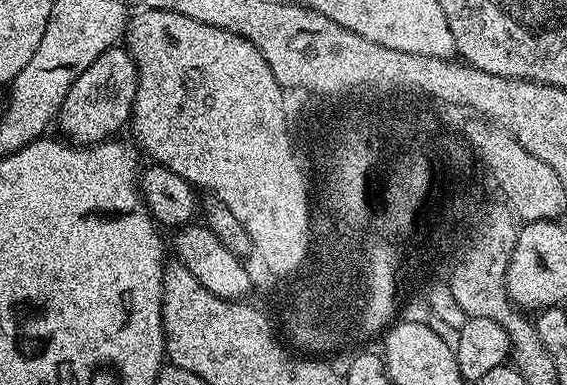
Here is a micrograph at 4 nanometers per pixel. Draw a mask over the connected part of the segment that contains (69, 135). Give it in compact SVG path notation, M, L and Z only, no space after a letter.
M115 47L104 51L100 55L100 59L96 59L96 63L92 63L92 67L88 67L88 71L84 71L84 75L80 75L80 79L76 79L76 83L72 83L72 87L68 91L68 95L64 99L62 109L58 112L56 118L57 128L62 128L61 136L67 142L75 145L99 145L102 141L109 141L123 128L127 128L130 120L130 112L134 106L136 99L136 87L138 86L138 68L134 65L134 61L130 58L130 51L125 47Z

